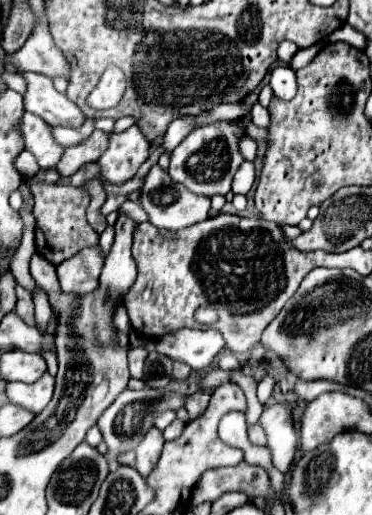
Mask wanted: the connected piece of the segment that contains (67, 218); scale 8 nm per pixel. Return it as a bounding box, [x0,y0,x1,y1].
[29,176,99,266]

